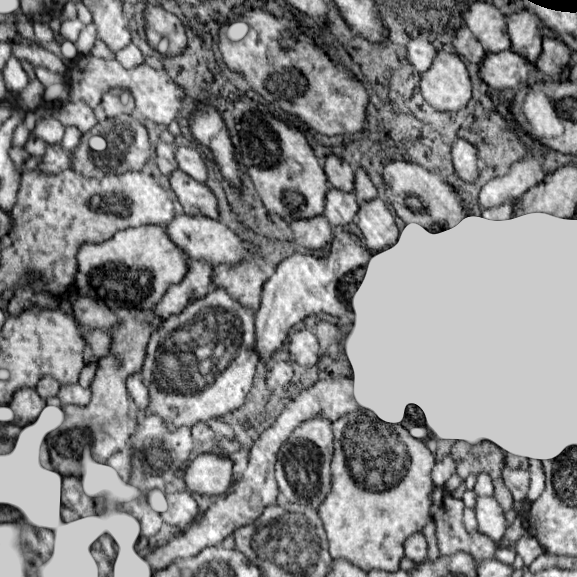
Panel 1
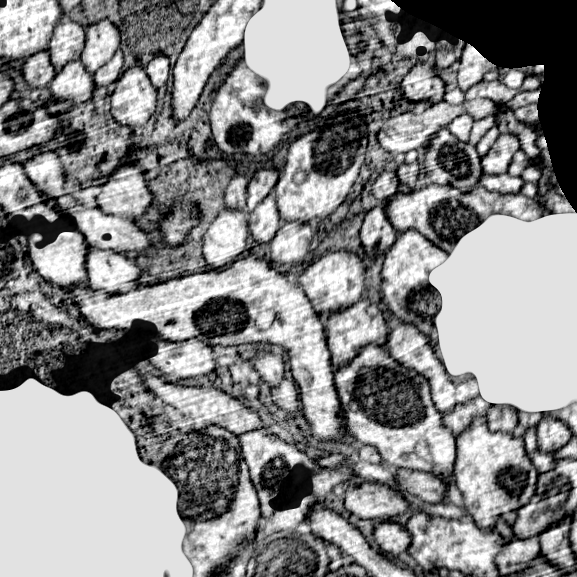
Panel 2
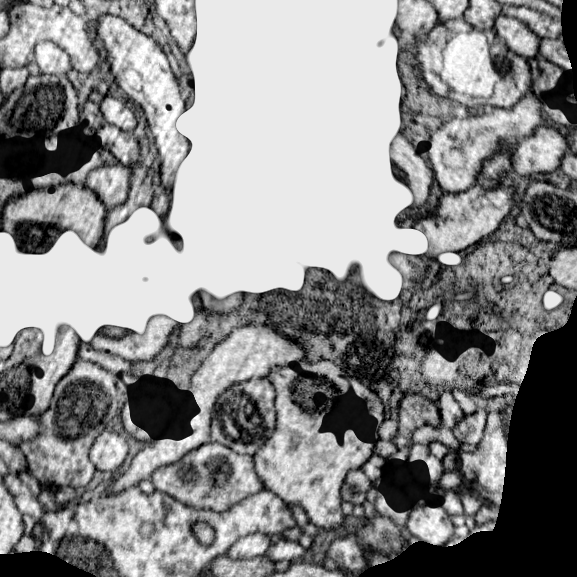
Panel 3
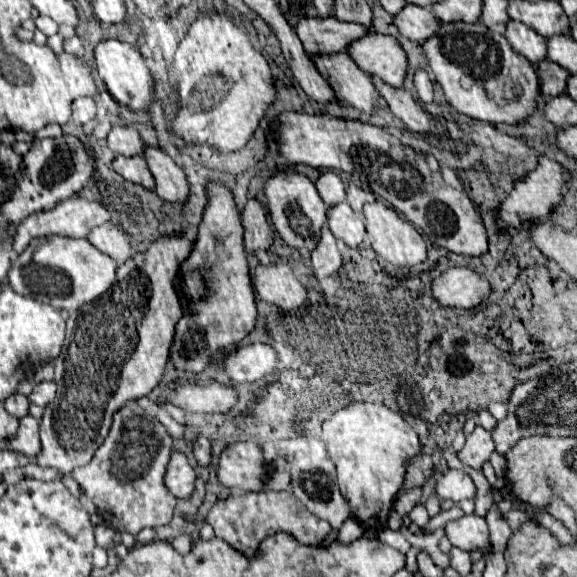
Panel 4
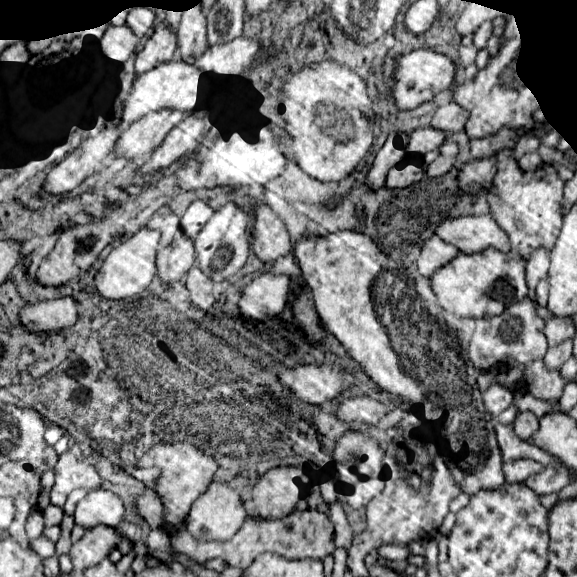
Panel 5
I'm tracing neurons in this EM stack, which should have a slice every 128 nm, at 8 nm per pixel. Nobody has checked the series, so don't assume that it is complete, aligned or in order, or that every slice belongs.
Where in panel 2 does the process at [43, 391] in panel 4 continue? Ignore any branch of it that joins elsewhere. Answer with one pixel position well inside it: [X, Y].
[504, 420]

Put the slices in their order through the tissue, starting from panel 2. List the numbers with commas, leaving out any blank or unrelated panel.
2, 1, 3, 4, 5

